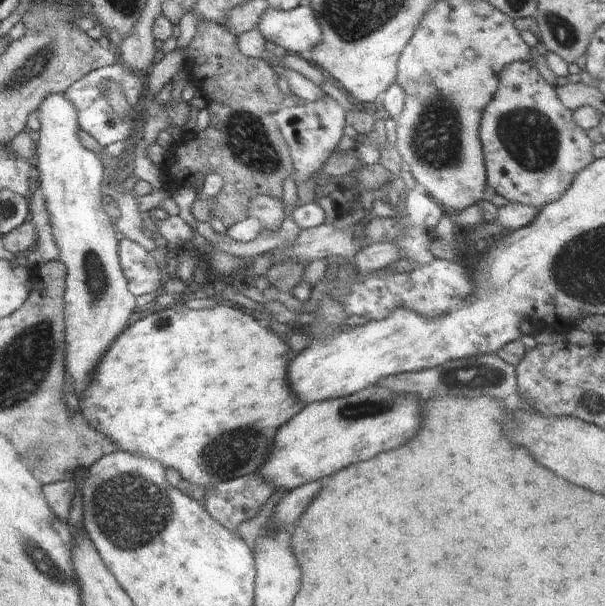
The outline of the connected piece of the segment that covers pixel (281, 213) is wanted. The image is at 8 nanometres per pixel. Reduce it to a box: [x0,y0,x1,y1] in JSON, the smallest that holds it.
[247,195,289,233]

